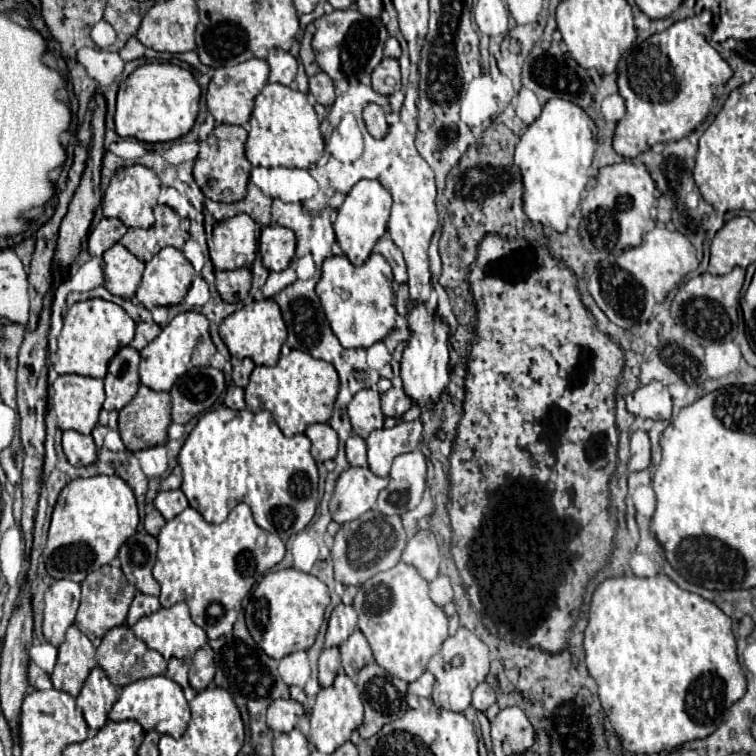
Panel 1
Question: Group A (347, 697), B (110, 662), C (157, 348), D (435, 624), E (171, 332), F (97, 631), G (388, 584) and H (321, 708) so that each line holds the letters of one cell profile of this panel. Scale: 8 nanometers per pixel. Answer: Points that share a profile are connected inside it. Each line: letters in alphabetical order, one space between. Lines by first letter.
A H
B
C E
D G
F

